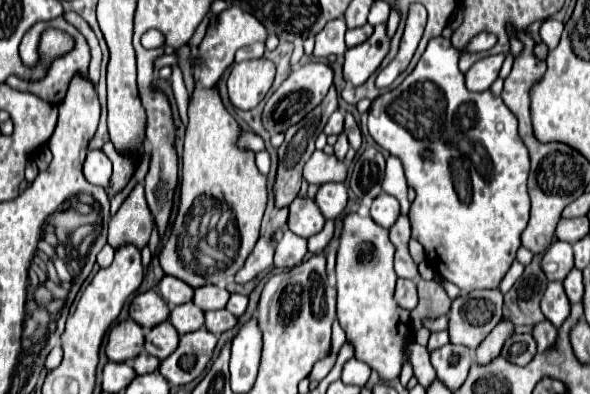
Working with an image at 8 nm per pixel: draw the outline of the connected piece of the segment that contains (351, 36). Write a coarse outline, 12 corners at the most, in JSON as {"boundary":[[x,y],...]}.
{"boundary":[[371,24],[351,28],[345,36],[347,48],[365,42],[373,34]]}

